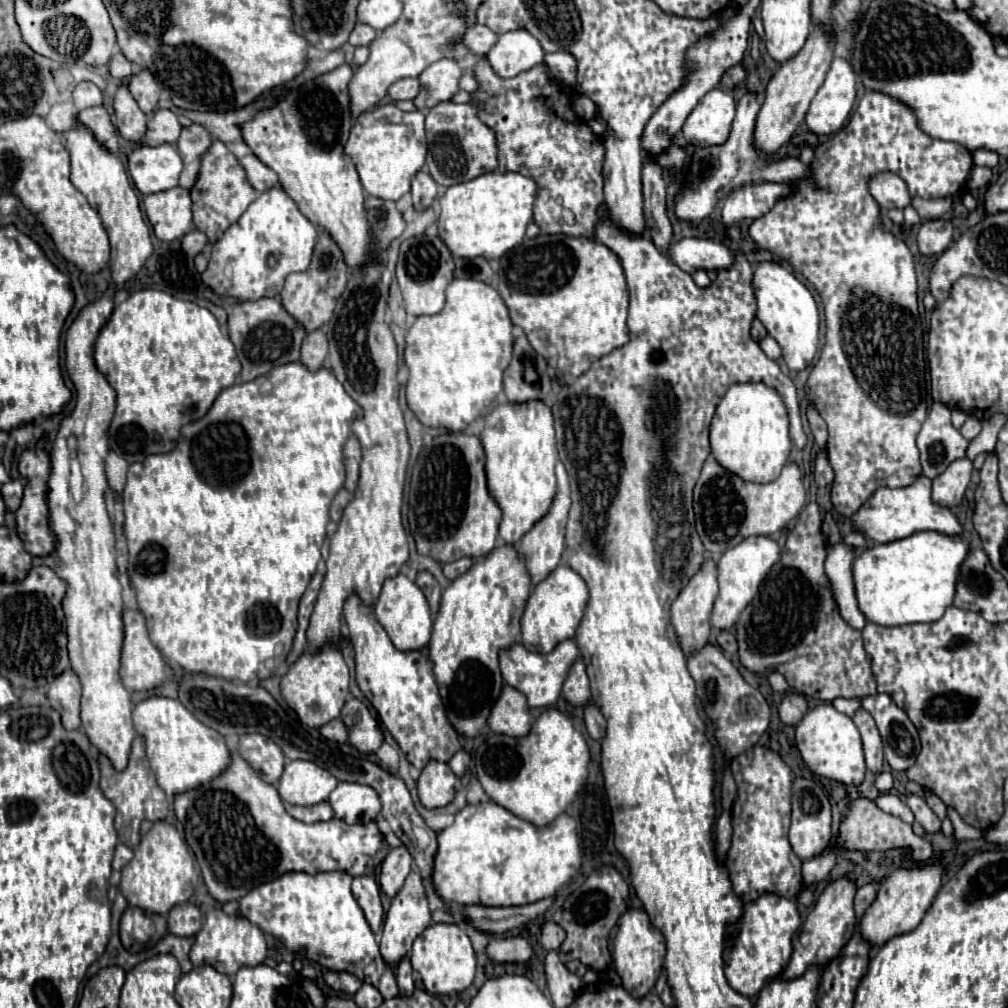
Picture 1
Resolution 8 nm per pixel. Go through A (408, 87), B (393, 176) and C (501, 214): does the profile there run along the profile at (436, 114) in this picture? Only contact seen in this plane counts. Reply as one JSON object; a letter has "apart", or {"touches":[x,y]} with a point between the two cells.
{"A":"apart","B":{"touches":[424,126]},"C":{"touches":[480,175]}}

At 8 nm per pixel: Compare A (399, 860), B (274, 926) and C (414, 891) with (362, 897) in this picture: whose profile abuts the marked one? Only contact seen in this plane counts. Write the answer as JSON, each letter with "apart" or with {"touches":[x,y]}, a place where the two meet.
{"A":{"touches":[379,886]},"B":{"touches":[361,909]},"C":{"touches":[382,921]}}

